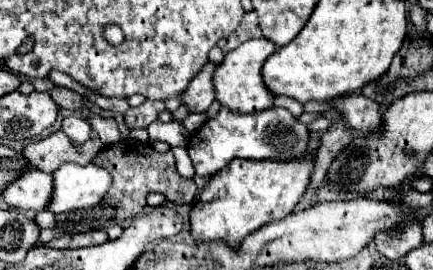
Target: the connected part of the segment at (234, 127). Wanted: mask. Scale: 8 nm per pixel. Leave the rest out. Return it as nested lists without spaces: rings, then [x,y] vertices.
[[[221,108],[219,114],[207,120],[197,132],[189,138],[189,156],[197,176],[211,178],[215,172],[225,168],[233,158],[251,158],[251,160],[295,160],[309,152],[309,132],[295,116],[283,108],[269,108],[255,114],[231,112]]]

